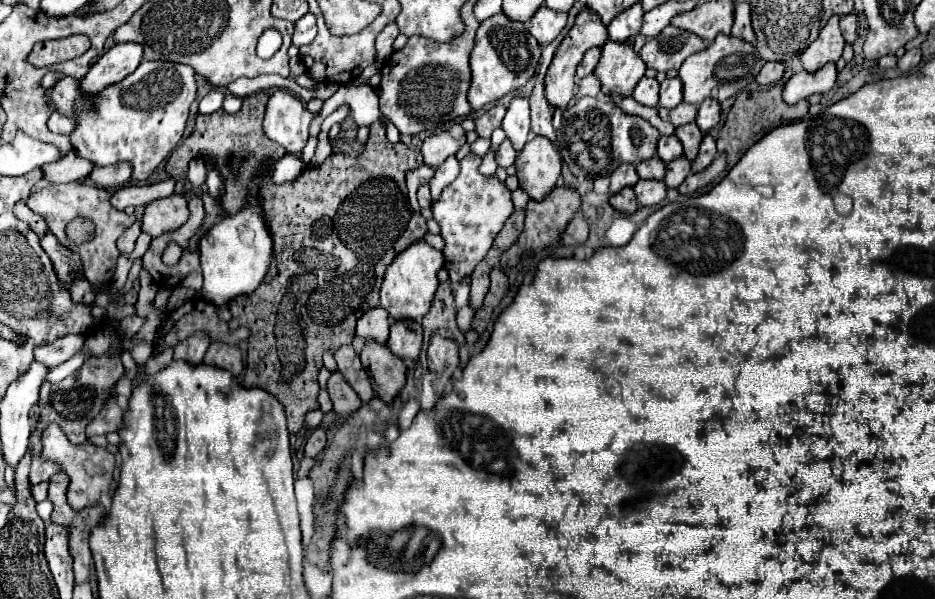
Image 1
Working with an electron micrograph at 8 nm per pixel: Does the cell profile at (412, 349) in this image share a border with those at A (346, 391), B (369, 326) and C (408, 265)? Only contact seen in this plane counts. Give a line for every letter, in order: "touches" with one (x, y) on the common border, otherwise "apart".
A: apart
B: touches (388, 331)
C: touches (406, 318)

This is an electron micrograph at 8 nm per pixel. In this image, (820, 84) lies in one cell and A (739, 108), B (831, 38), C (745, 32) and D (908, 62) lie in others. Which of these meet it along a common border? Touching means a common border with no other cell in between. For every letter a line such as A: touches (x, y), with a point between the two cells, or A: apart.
A: touches (789, 103)
B: touches (819, 68)
C: apart
D: apart

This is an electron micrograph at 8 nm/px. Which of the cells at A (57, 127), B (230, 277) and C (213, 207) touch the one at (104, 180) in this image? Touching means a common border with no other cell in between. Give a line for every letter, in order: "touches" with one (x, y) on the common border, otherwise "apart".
A: apart
B: apart
C: apart

